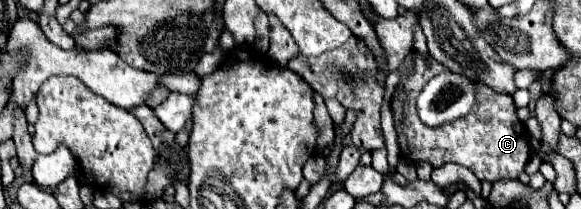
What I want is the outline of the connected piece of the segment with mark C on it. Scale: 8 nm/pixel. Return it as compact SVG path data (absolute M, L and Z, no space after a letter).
M412 52L412 62L414 68L400 78L396 92L392 96L392 116L398 134L400 156L406 158L408 162L420 162L420 160L430 162L434 168L446 162L454 162L470 168L478 180L488 180L488 182L496 182L502 178L518 178L518 174L524 170L530 158L530 142L528 142L530 134L516 116L516 106L512 96L498 94L492 88L480 84L476 86L476 102L466 116L430 128L418 116L416 98L430 78L448 72L448 68L432 60L432 56L424 58L418 52Z

